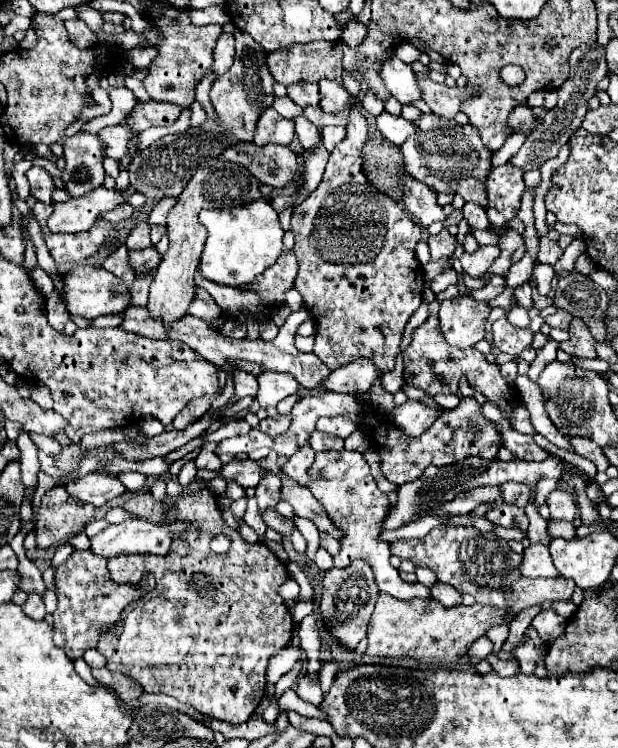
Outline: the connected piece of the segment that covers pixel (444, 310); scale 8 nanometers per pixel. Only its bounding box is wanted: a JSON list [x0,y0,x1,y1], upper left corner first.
[440,295,490,349]

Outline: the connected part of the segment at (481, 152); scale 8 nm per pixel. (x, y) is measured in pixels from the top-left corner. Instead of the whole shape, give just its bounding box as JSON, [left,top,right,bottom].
[402,113,490,207]

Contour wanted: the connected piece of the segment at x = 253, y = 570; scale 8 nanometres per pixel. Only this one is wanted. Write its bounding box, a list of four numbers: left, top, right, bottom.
[98,487,292,725]

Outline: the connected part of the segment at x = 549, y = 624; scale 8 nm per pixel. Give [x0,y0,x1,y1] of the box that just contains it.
[532,609,566,645]

